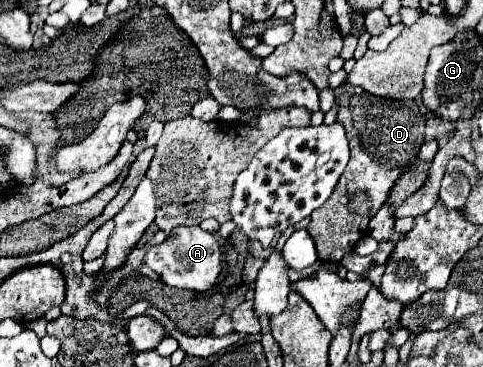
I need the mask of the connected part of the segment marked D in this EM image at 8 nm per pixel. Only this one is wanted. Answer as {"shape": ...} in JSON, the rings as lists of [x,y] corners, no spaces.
{"shape":[[[360,87],[332,89],[338,105],[336,121],[344,125],[350,141],[350,161],[338,179],[328,201],[310,215],[306,231],[314,239],[322,261],[338,263],[352,251],[358,239],[368,231],[368,221],[384,205],[394,181],[410,165],[416,163],[416,153],[424,143],[424,117],[414,101],[392,101],[366,93]]]}

